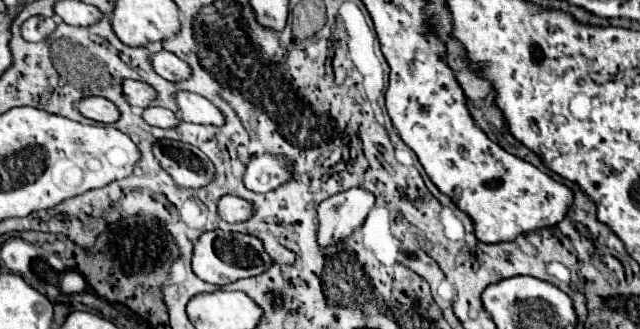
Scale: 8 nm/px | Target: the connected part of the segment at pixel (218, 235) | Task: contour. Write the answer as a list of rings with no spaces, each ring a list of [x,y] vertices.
[[[222,230],[204,232],[196,242],[194,256],[192,256],[194,274],[206,280],[208,284],[216,284],[216,286],[226,286],[226,284],[232,284],[234,280],[260,276],[262,272],[268,272],[272,266],[274,266],[274,260],[266,252],[262,240],[240,232],[222,232]]]

